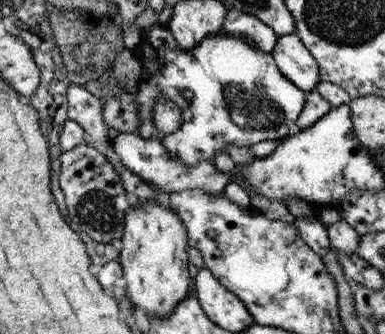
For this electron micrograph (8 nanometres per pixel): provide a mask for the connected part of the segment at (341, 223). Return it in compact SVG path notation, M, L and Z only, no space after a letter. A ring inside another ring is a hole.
M316 211L314 214L311 214L311 216L299 216L295 219L309 222L319 221L326 230L331 249L336 250L336 252L342 252L342 254L346 254L346 256L356 253L359 234L346 221L341 219L332 224L323 224Z

